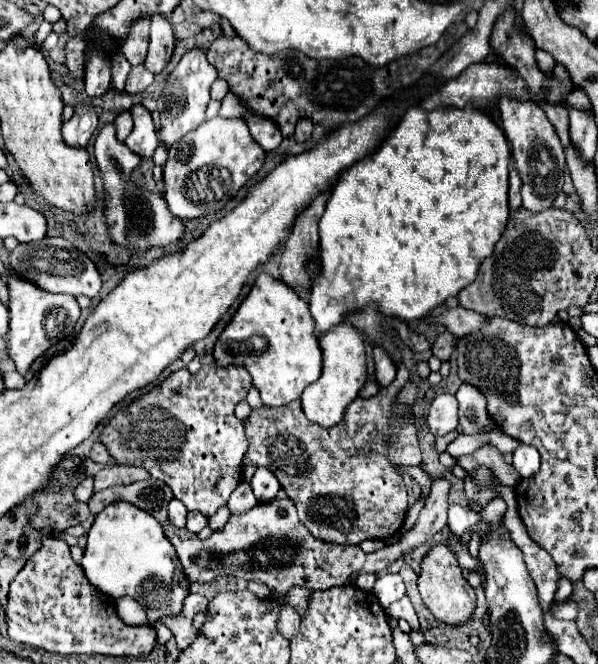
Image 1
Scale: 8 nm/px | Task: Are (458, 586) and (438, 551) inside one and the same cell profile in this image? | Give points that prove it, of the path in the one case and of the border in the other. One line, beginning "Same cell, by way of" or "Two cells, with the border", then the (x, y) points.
Same cell, by way of (448, 590), (431, 564)

